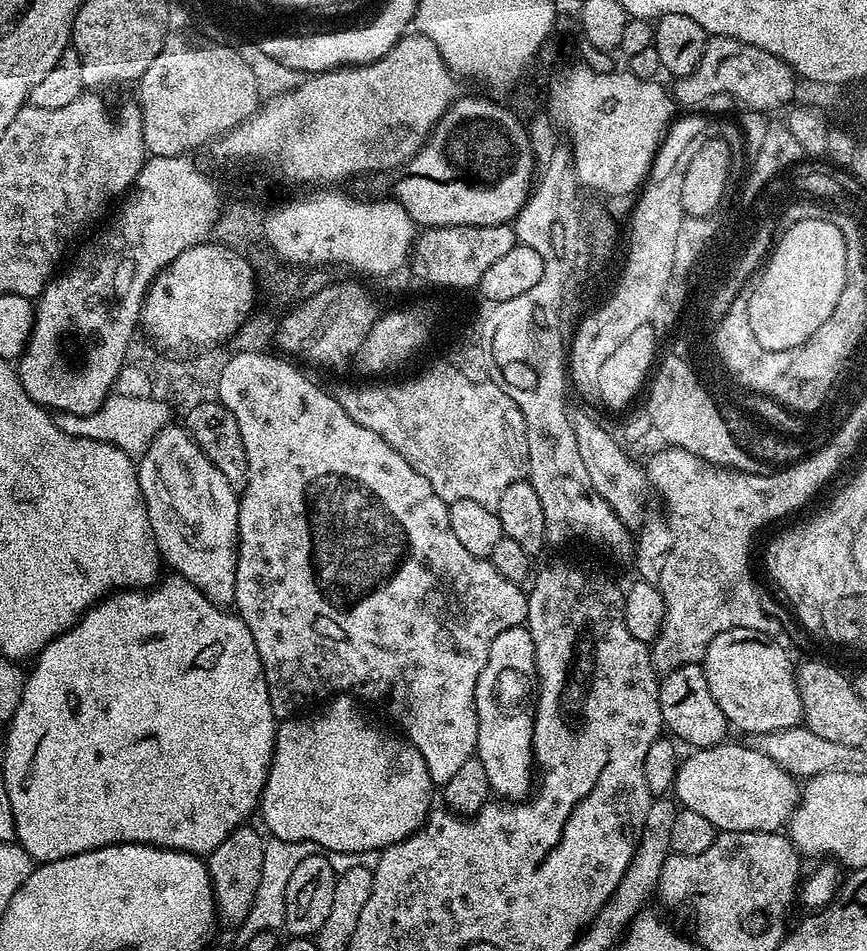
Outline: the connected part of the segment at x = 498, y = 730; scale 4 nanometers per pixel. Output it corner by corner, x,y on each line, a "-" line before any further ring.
527,627
502,630
502,634
498,634
498,638
494,638
494,646
490,646
490,658
486,658
486,666
482,666
482,674
478,678
476,687
478,742
476,743
475,759
482,762
482,766
486,770
486,778
490,778
493,793
504,802
523,801
534,788
532,731
534,730
534,709
537,695
536,647
530,638

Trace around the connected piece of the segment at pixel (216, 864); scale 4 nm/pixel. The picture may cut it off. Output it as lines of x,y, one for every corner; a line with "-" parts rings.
248,827
235,828
213,852
207,853
206,856
217,919
233,926
242,924
248,916
254,894
258,894
258,881
262,879
262,854
266,840

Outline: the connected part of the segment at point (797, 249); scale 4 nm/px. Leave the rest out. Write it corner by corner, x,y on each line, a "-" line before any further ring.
806,218
783,232
784,229
759,273
760,281
751,285
750,325
760,350
765,352
802,346
830,318
834,306
838,306
842,286
846,286
846,242
838,226

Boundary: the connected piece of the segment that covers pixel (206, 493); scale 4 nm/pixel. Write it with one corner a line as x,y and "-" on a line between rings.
175,424
164,428
148,444
146,452
139,459
137,472
151,530
163,563
201,590
215,604
221,607
233,605
239,548
237,528
240,501
237,491
229,485
226,476
206,458
191,433
185,427
178,428

